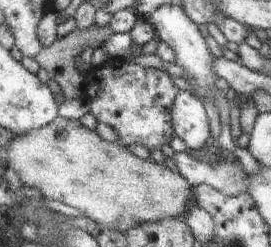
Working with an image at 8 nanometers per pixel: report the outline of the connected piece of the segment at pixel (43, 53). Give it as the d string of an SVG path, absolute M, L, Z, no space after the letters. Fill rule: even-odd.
M109 26L87 30L73 30L63 38L57 38L49 47L43 47L35 56L40 68L45 69L49 78L61 87L65 101L84 97L85 78L76 70L75 60L85 48L99 49L109 44L113 32Z

